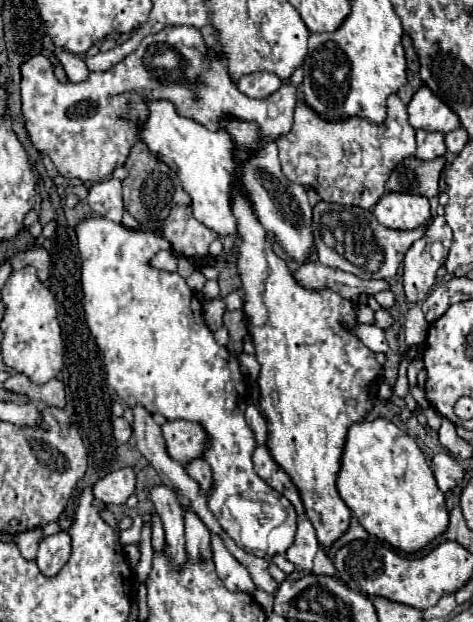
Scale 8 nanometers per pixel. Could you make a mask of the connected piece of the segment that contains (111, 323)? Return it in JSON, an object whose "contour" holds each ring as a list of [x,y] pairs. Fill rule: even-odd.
{"contour":[[[87,216],[79,220],[77,228],[79,252],[81,252],[81,288],[85,322],[103,354],[107,366],[107,384],[119,394],[125,404],[147,406],[149,412],[161,412],[167,420],[191,420],[199,422],[207,434],[203,458],[213,472],[213,486],[207,496],[207,506],[219,520],[223,530],[241,544],[243,528],[247,526],[249,512],[259,528],[271,528],[267,534],[267,556],[285,554],[295,536],[295,508],[283,494],[269,488],[253,470],[251,454],[257,446],[253,430],[245,422],[247,386],[239,370],[239,362],[225,346],[219,346],[211,330],[203,322],[201,302],[185,284],[179,274],[151,266],[151,258],[159,250],[171,250],[171,244],[159,232],[133,230],[123,224],[115,224],[103,216]]]}

